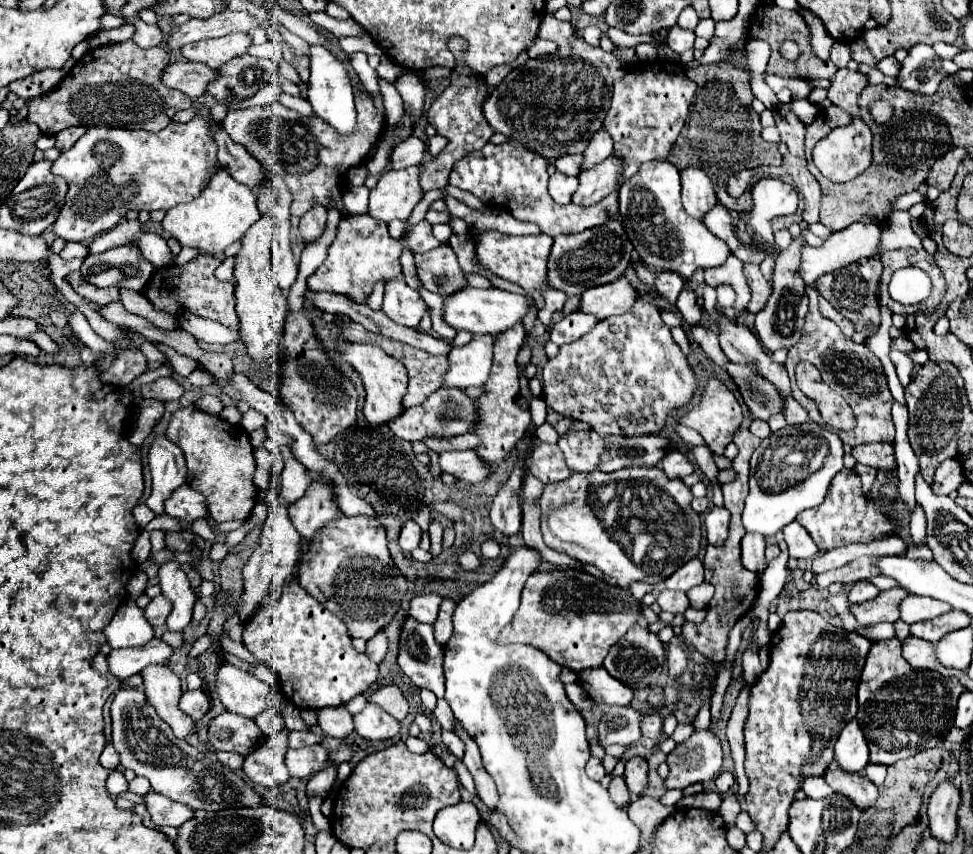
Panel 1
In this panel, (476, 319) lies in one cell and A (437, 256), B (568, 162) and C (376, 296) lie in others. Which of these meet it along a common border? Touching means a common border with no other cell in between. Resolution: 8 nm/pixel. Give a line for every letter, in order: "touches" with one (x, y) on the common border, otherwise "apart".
A: touches (456, 292)
B: apart
C: apart

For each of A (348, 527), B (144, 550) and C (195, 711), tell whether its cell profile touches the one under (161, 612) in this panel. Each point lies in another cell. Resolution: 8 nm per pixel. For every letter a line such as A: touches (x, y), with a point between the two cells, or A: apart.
A: apart
B: apart
C: apart

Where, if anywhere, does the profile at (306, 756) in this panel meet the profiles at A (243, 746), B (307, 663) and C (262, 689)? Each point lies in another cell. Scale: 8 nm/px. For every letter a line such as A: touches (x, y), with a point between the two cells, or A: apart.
A: apart
B: apart
C: apart

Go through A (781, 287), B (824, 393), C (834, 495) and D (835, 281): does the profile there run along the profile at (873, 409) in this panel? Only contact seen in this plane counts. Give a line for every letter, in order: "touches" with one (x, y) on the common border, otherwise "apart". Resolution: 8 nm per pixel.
A: touches (804, 317)
B: touches (830, 386)
C: apart
D: touches (816, 289)

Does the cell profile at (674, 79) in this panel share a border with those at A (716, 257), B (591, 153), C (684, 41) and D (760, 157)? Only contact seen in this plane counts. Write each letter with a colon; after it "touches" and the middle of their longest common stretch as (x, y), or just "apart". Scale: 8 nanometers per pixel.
A: touches (642, 164)
B: touches (610, 137)
C: apart
D: touches (689, 111)

